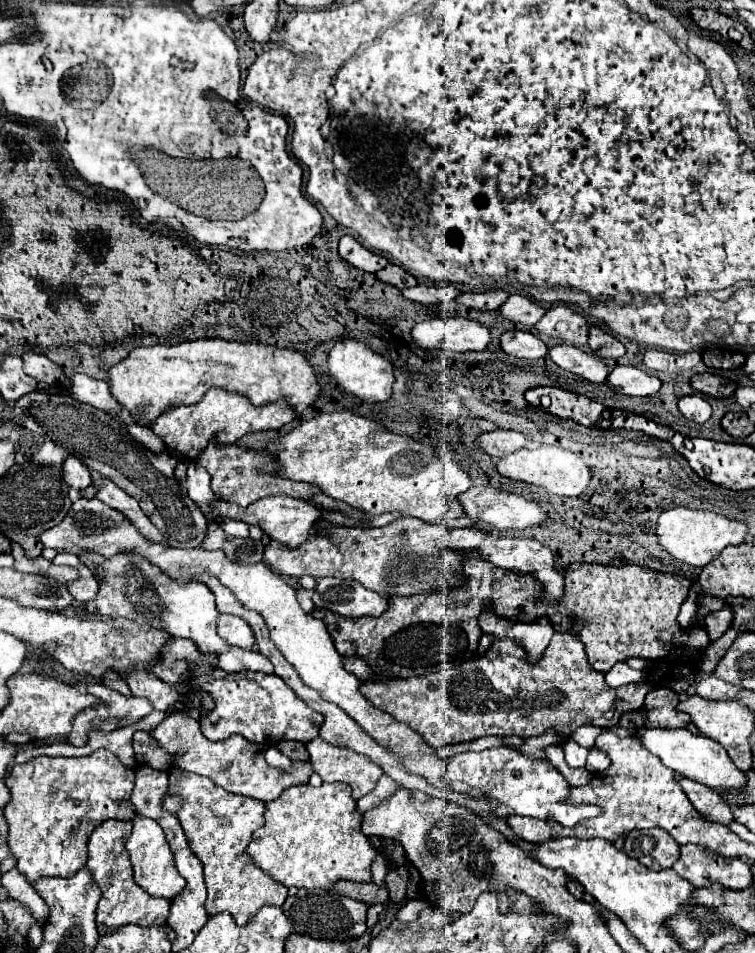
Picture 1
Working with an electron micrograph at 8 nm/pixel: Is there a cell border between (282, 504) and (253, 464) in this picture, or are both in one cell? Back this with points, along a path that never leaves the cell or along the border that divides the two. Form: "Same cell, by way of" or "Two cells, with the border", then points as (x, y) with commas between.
Two cells, with the border (215, 498), (237, 503), (242, 507), (247, 507), (253, 504), (254, 501), (270, 497), (270, 495), (289, 495), (296, 499), (307, 500)

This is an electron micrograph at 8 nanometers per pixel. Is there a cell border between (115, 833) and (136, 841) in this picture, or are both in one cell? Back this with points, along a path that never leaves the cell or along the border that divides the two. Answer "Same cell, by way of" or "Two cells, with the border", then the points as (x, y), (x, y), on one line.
Two cells, with the border (131, 821), (131, 831), (130, 834), (127, 834), (124, 843), (130, 863), (132, 864), (134, 881), (136, 885), (139, 885), (149, 895)

